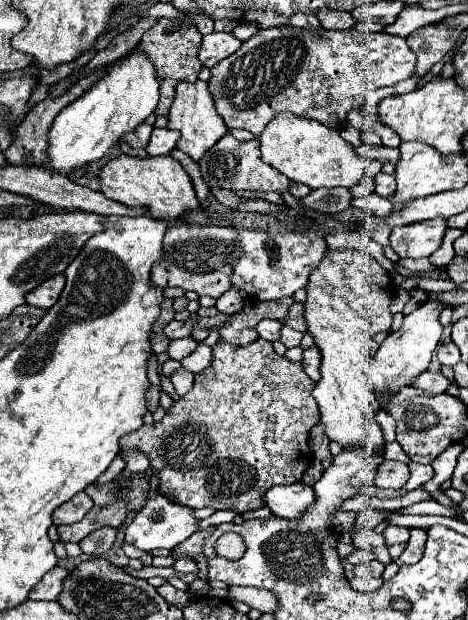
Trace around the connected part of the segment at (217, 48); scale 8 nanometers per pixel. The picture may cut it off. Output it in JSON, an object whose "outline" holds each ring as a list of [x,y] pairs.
{"outline":[[[209,33],[203,37],[203,43],[199,47],[199,59],[205,67],[217,65],[221,59],[233,55],[241,47],[241,41],[233,37],[231,33]]]}

